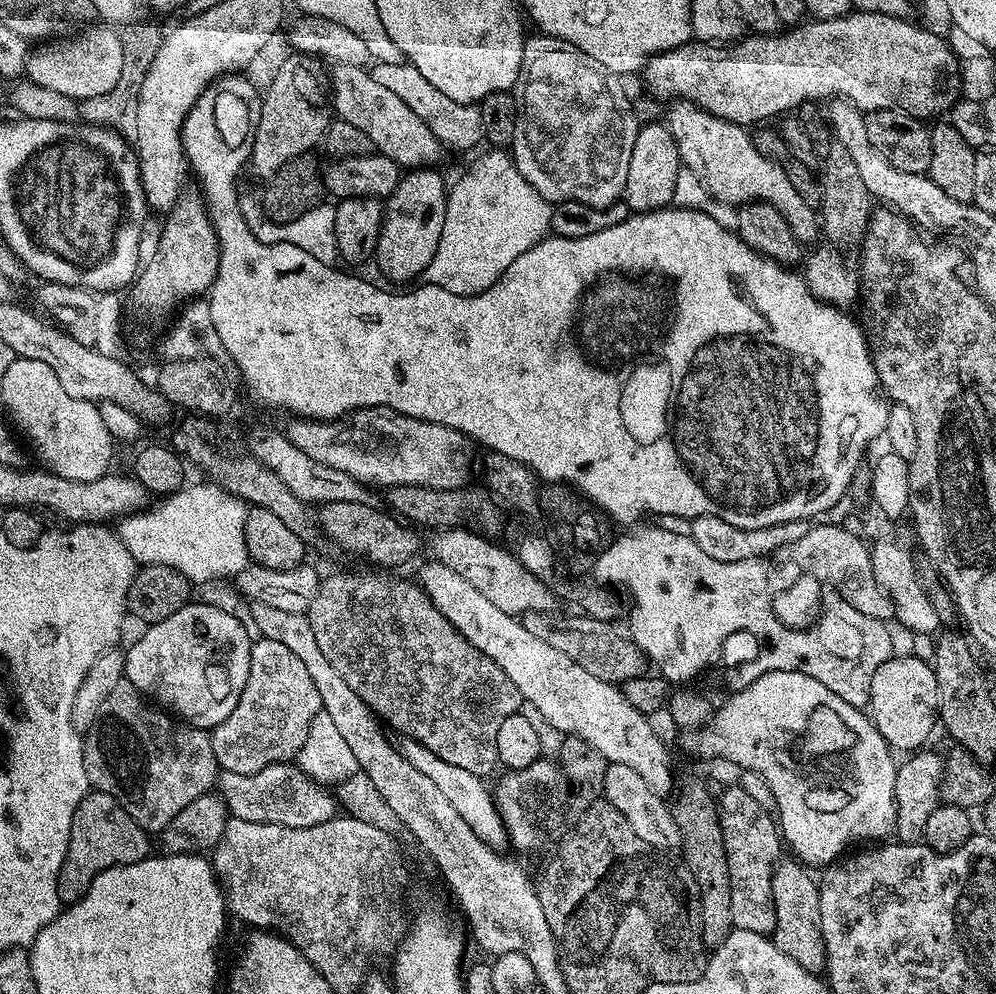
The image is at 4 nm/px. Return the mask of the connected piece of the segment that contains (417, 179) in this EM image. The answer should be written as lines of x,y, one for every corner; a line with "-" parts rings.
431,168
409,171
391,196
387,197
374,264
380,267
381,274
388,280
419,277
438,250
448,205
448,188
438,173

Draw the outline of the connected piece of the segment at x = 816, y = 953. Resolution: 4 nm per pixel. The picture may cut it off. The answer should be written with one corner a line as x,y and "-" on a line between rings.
781,859
773,869
771,892
775,900
776,928
772,941
778,950
782,950
782,954
786,954
786,958
794,958
798,966
820,974
828,963
820,925
820,885
815,875
808,876
809,869
803,863
792,860

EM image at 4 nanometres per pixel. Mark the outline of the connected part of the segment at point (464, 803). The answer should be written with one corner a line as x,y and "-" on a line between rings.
405,739
402,744
402,751
410,763
422,773
429,775
431,781
442,790
443,796
447,797
451,805
456,806
462,819
474,830
482,842
489,844
497,850
504,850
509,847
508,832
504,828
503,818
496,807
496,802
490,788
487,788
481,777
470,774
470,770
462,770
458,766
450,766
450,762
442,762
426,746
419,744
417,740

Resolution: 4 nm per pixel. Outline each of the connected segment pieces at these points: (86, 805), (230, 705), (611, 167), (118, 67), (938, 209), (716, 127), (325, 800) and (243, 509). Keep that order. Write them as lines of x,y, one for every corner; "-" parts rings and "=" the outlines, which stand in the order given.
89,791
82,798
78,810
74,810
74,822
70,826
70,842
66,850
66,858
58,874
56,893
65,905
80,900
84,892
102,874
102,870
110,870
114,866
133,864
150,855
148,848
149,833
144,831
130,814
126,814
123,806
110,794
=
189,602
182,610
170,614
170,618
162,618
162,622
147,625
143,630
145,632
124,652
127,683
145,697
157,696
165,704
165,709
173,708
168,710
193,728
211,730
223,722
226,714
234,710
250,674
250,654
254,640
248,637
243,622
216,604
=
571,46
540,48
524,57
522,79
515,85
516,129
510,155
516,168
553,205
567,200
582,202
591,208
608,208
623,197
627,171
634,151
638,125
630,96
620,85
621,77
594,62
590,54
=
89,26
74,36
37,43
28,54
27,79
38,86
46,86
46,90
58,90
58,94
66,94
75,101
114,89
122,77
123,44
116,28
96,27
=
836,98
829,103
829,106
828,120
836,136
835,141
844,145
849,151
850,158
856,163
858,174
861,175
862,182
865,183
866,190
873,199
892,207
901,215
907,216
923,231
940,232
944,230
956,239
960,234
960,224
970,224
970,220
972,220
972,204
960,203
956,199
950,198
944,190
939,189
937,184
923,173
910,174
890,165
886,156
870,144
866,131
865,113
851,101
=
680,102
673,108
676,109
667,113
666,124
676,139
683,167
698,174
704,188
714,199
724,206
743,206
753,202
769,204
778,210
778,214
782,214
782,218
786,218
790,230
801,242
821,235
822,224
817,209
811,208
806,198
794,190
789,173
785,170
783,172
773,157
765,156
756,149
755,139
751,135
747,136
744,133
747,131
741,125
719,120
695,104
=
295,763
271,764
258,774
234,774
221,771
218,776
218,795
224,802
227,815
246,822
262,822
274,826
314,826
337,815
336,800
331,791
321,790
309,780
=
215,482
209,484
192,484
167,497
161,508
151,507
149,510
133,514
121,519
118,524
120,541
130,550
137,565
165,564
178,570
193,585
199,586
207,580
224,580
236,577
241,570
247,568
250,561
246,550
246,514
249,505
239,496
230,494

